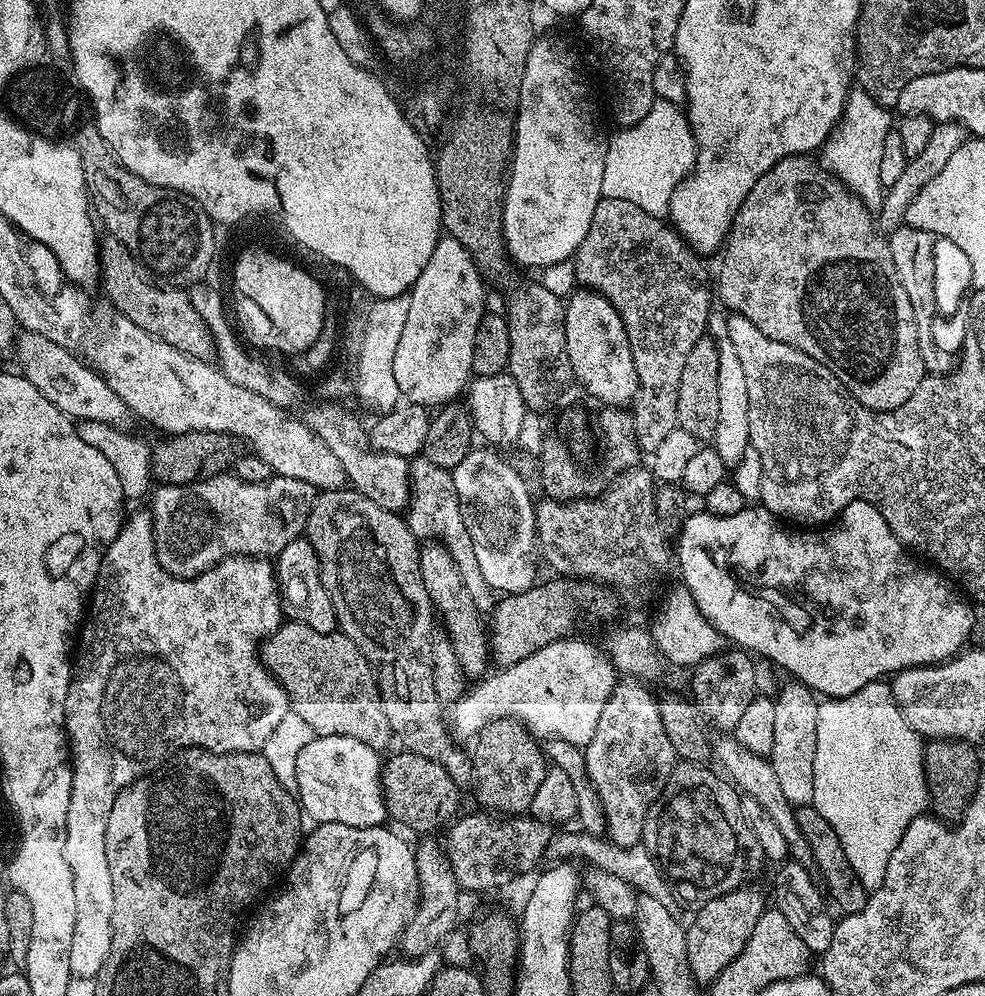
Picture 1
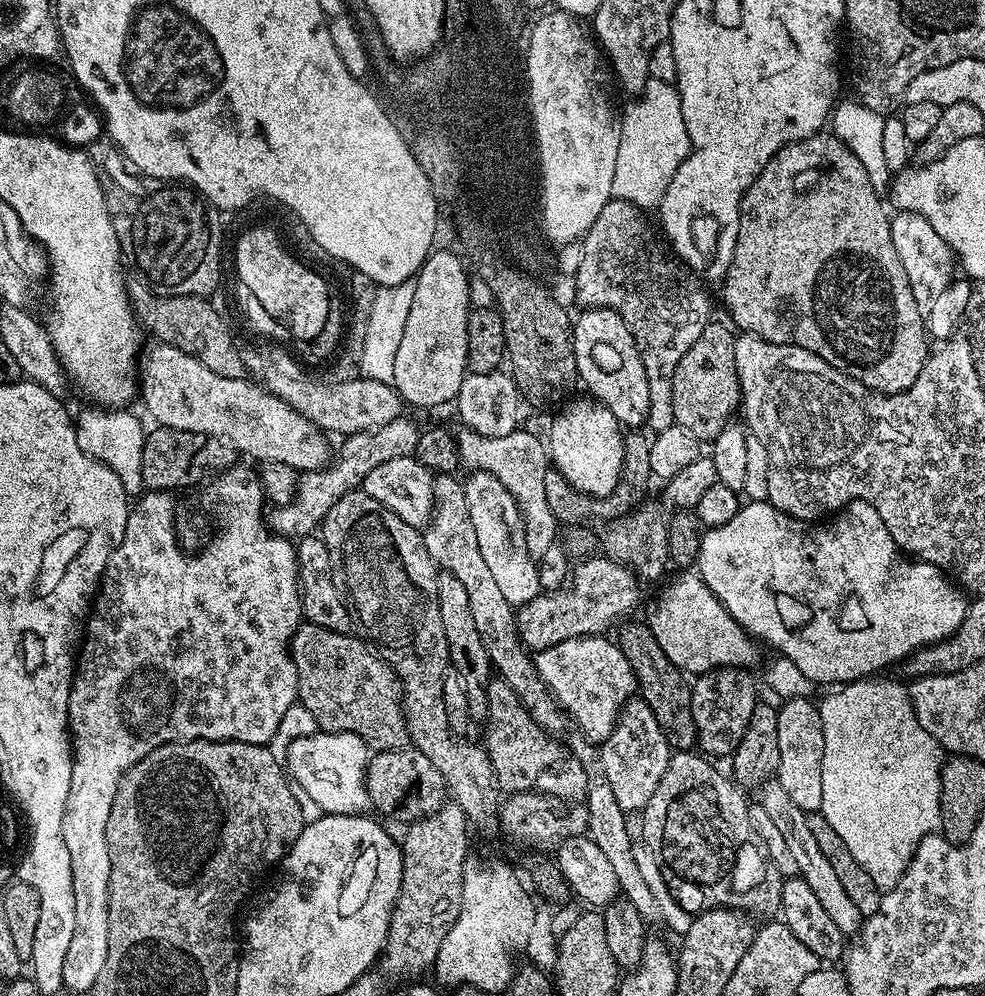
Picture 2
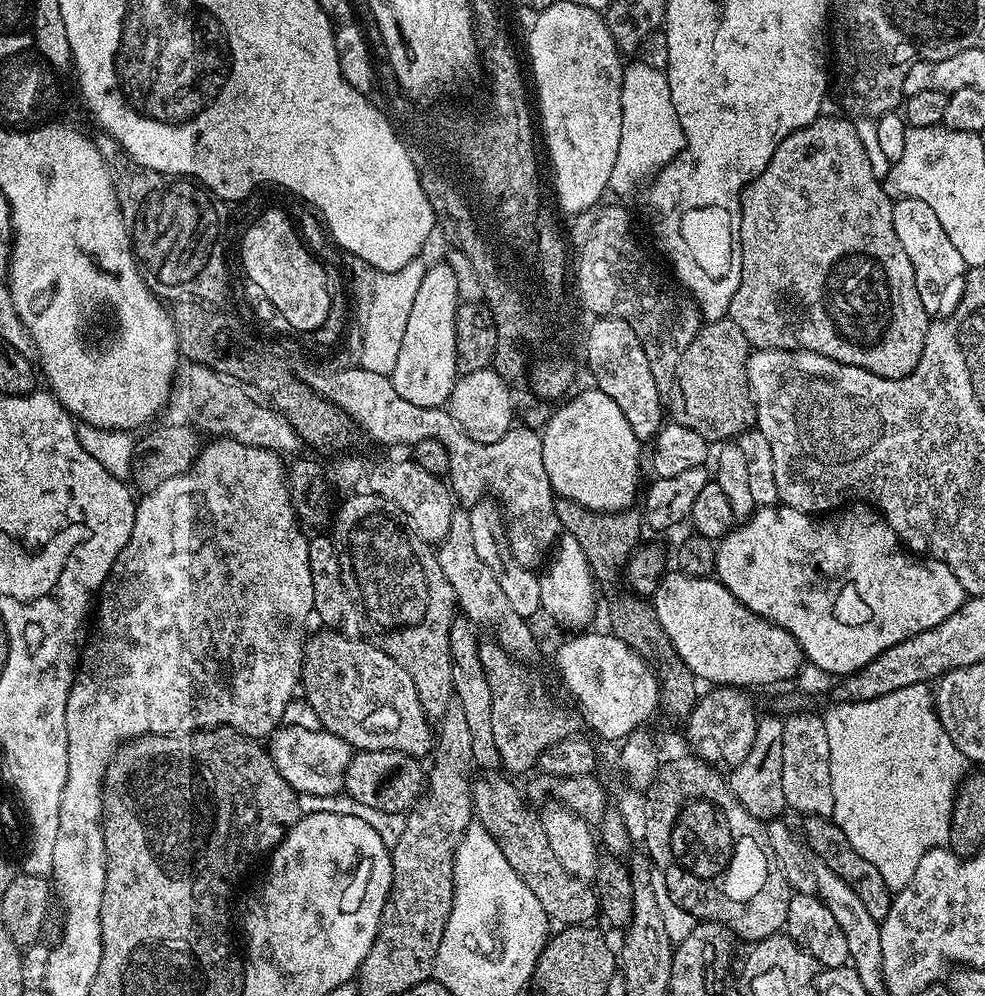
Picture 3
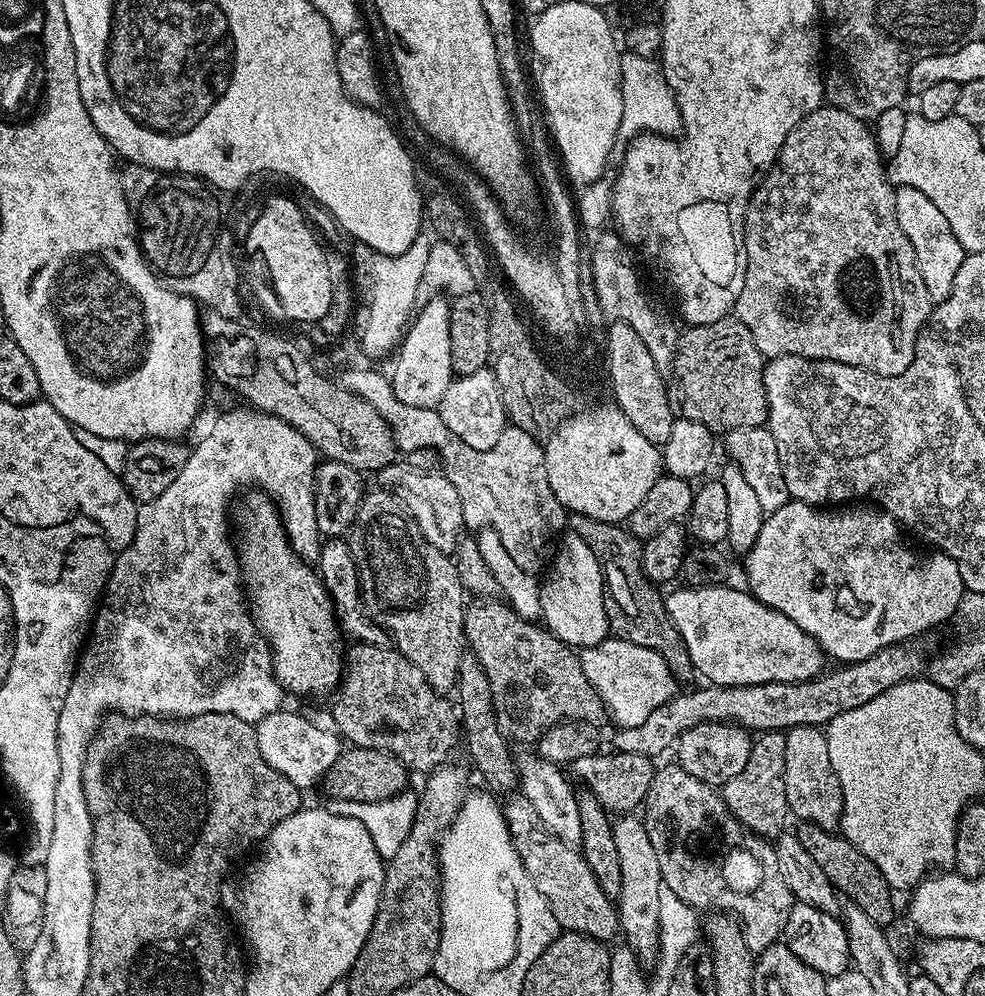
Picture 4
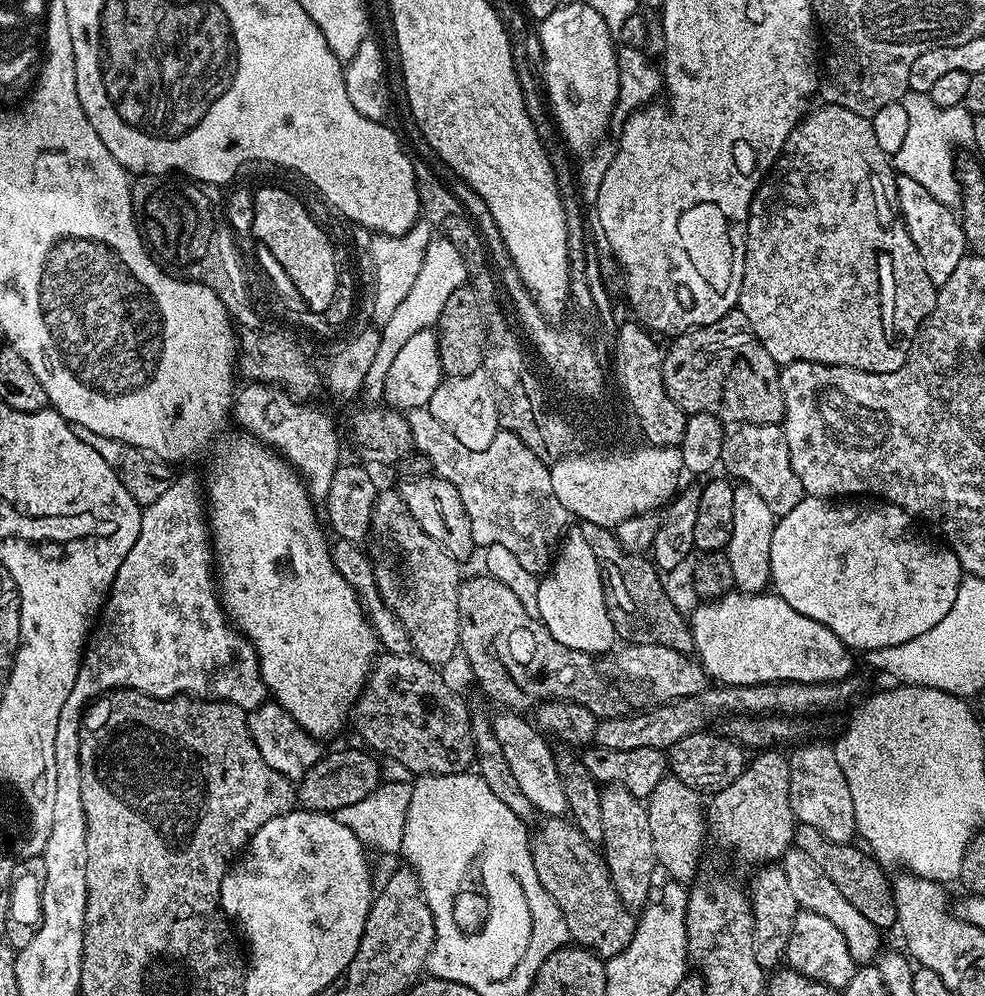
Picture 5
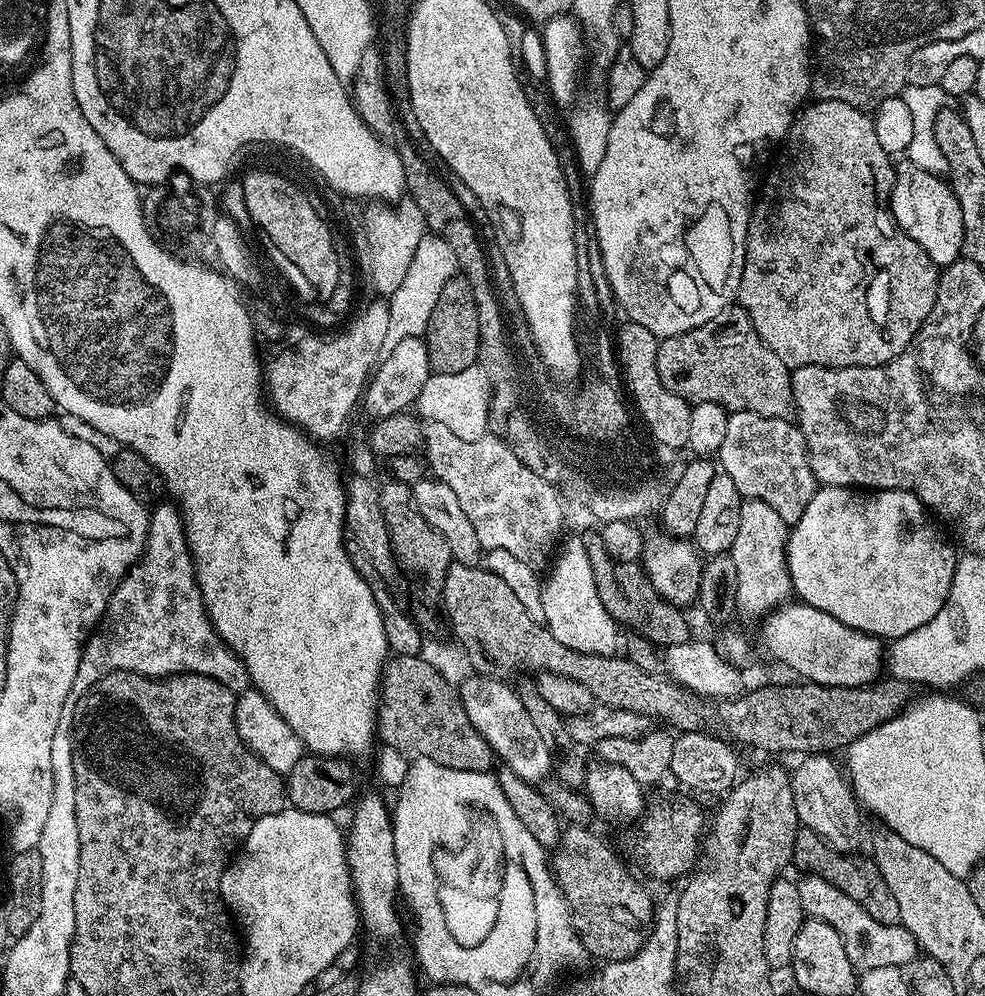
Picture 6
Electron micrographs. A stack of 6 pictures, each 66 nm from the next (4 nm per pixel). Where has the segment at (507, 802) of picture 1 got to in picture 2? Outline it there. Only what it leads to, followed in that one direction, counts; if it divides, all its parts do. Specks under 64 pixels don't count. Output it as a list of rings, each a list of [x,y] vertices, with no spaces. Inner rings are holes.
[[[494,680],[488,685],[488,714],[486,717],[486,741],[484,747],[491,762],[497,785],[508,794],[533,789],[538,778],[554,764],[558,763],[563,747],[550,746],[551,739],[545,730],[534,722],[531,714],[523,706],[511,687],[502,680]]]

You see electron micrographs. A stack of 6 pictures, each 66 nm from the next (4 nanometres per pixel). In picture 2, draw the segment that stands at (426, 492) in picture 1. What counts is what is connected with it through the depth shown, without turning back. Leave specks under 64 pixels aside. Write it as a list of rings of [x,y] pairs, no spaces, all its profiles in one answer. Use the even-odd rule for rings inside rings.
[[[439,473],[435,477],[436,510],[431,522],[423,531],[424,545],[433,563],[441,571],[454,574],[458,582],[465,587],[478,634],[485,643],[486,652],[497,675],[517,694],[518,699],[523,702],[523,706],[542,730],[554,738],[565,737],[575,731],[575,721],[548,690],[547,684],[537,672],[535,659],[520,640],[515,609],[506,602],[502,590],[496,585],[495,577],[483,561],[478,545],[478,534],[475,533],[471,521],[469,503],[466,502],[464,485],[456,478],[451,473]]]

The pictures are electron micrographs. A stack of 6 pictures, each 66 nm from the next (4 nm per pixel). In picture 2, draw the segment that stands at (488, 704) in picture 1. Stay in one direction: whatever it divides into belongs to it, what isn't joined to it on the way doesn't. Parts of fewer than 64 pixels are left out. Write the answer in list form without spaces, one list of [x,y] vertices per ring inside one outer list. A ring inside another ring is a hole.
[[[579,636],[544,648],[534,656],[537,672],[548,690],[575,721],[575,727],[595,742],[602,742],[610,735],[617,717],[638,688],[636,675],[619,643],[611,644],[604,639],[608,638]]]

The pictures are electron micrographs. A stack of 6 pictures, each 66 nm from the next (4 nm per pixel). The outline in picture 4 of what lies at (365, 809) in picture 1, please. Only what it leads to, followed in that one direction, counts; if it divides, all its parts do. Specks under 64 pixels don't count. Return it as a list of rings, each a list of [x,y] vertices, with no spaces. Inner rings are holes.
[[[281,710],[266,714],[266,718],[259,720],[254,727],[262,758],[266,758],[278,774],[290,778],[290,782],[301,790],[312,788],[315,784],[317,787],[342,751],[341,737],[333,730],[320,730],[307,715],[304,717],[296,712]]]

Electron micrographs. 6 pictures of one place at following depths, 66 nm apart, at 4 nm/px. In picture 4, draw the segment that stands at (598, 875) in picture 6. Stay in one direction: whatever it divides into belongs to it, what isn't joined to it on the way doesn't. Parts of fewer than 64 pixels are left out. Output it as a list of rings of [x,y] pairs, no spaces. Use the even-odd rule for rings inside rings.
[[[512,794],[505,800],[508,801],[503,801],[502,804],[504,820],[522,858],[522,866],[526,866],[526,874],[530,874],[534,886],[538,886],[542,898],[546,898],[561,929],[586,934],[595,940],[611,941],[611,936],[620,932],[618,908],[602,890],[602,886],[598,886],[594,870],[590,870],[583,856],[573,851],[569,845],[563,844],[556,836],[541,834],[537,840],[532,840],[536,836],[536,828],[541,827],[541,822],[538,810],[530,806],[523,794]]]

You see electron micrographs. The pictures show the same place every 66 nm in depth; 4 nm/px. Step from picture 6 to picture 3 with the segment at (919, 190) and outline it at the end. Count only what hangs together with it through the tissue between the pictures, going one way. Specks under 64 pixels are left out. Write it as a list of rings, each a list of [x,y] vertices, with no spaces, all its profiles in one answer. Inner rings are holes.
[[[900,198],[893,203],[894,234],[898,234],[898,242],[902,242],[902,250],[906,250],[906,258],[910,258],[910,266],[914,266],[914,282],[918,286],[918,298],[922,298],[925,306],[932,300],[940,300],[948,292],[952,283],[965,275],[966,265],[962,254],[952,245],[946,230],[942,230],[942,222],[934,215],[934,210],[926,206],[918,198]]]

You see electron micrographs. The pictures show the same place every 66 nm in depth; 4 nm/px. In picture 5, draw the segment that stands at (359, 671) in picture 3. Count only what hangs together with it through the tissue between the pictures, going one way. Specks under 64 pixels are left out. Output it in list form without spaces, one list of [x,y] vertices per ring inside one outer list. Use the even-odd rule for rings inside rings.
[[[415,654],[381,655],[350,713],[357,734],[373,753],[397,760],[412,774],[467,772],[476,758],[470,707],[436,672],[433,665]]]

